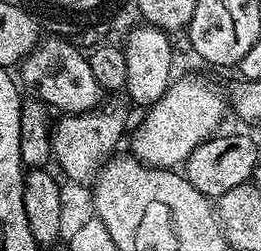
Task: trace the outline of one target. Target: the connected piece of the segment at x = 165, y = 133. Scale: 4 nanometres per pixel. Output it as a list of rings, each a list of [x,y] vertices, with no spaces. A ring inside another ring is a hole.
[[[189,73],[186,77],[178,76],[170,84],[169,89],[148,110],[149,113],[141,121],[141,130],[133,137],[132,156],[142,165],[150,165],[156,169],[176,170],[184,166],[187,160],[211,136],[227,117],[227,97],[220,93],[211,82],[197,73]]]

